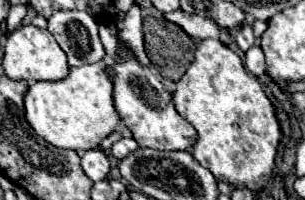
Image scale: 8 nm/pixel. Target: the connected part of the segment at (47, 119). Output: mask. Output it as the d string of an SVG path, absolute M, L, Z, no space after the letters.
M99 23L99 35L103 39L107 55L93 65L73 67L67 79L61 81L35 81L25 95L25 119L37 137L45 139L53 147L73 149L83 155L89 149L97 149L99 143L111 135L121 119L113 105L113 83L105 73L107 65L115 63L117 27L113 23Z

